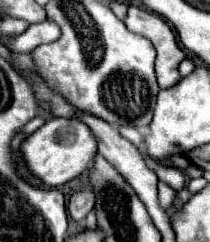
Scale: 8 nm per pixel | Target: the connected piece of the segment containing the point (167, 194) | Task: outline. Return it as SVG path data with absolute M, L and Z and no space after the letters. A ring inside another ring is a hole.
M159 183L159 205L161 205L161 209L169 209L173 199L175 199L175 191L169 185Z

